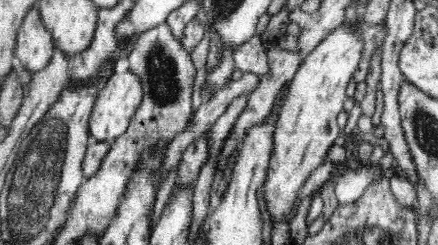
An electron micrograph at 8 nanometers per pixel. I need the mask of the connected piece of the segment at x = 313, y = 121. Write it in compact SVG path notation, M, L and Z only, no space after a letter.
M358 16L353 24L343 21L341 25L337 25L337 29L333 29L334 31L301 62L289 82L288 94L273 130L273 153L269 158L269 167L262 187L265 211L272 226L285 222L287 213L295 207L299 189L309 179L312 171L326 159L327 150L339 137L337 117L343 111L345 89L359 65L363 51L362 24L365 24L365 20Z

